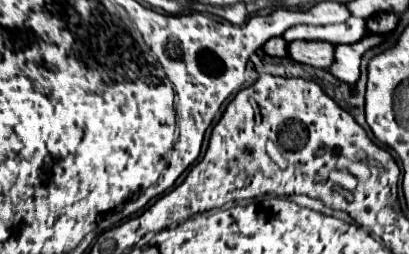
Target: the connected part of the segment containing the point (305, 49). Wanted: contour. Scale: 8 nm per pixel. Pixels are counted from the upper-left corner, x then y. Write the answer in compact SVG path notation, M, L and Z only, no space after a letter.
M296 41L288 45L288 55L310 67L330 67L334 63L334 45L324 41Z

